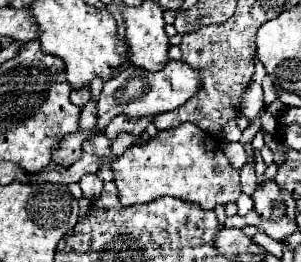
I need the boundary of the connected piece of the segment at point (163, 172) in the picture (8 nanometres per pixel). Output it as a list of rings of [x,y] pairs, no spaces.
[[[194,123],[158,131],[152,139],[138,139],[114,159],[112,169],[120,201],[126,207],[170,195],[182,201],[198,203],[202,209],[214,209],[218,203],[226,205],[236,201],[242,193],[238,171],[230,167],[222,151],[222,143],[214,135],[200,131]]]

